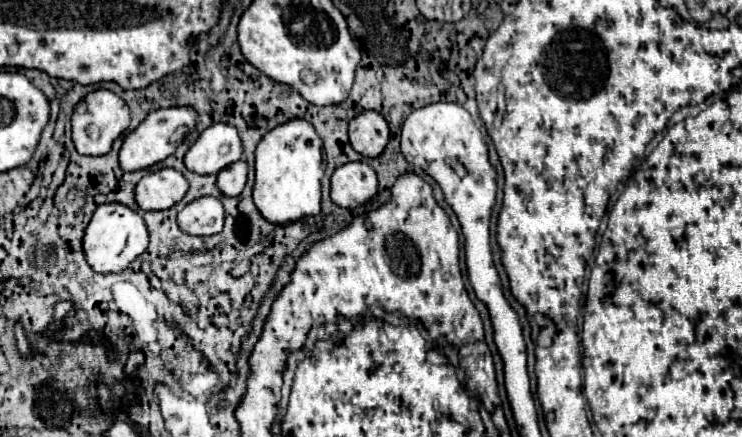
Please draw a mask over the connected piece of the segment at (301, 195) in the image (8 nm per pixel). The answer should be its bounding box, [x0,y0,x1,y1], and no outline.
[253,120,325,224]

